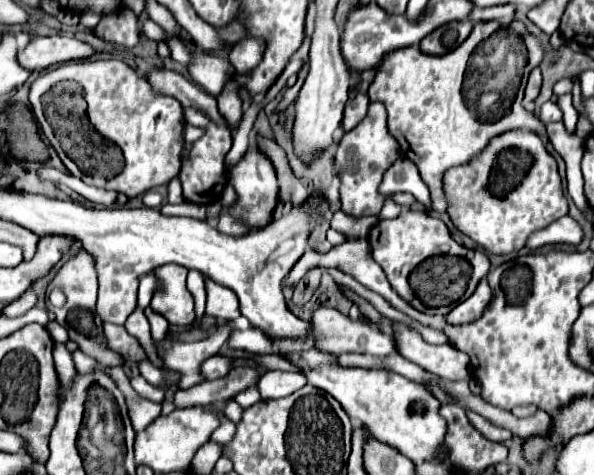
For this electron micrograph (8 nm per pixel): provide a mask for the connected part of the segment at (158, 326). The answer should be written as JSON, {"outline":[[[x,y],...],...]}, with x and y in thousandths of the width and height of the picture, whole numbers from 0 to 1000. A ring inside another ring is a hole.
{"outline":[[[251,644],[244,648],[244,665],[247,665],[251,682],[254,682],[254,712],[258,712],[258,720],[261,720],[261,733],[264,733],[268,754],[274,758],[274,766],[278,766],[281,775],[305,783],[305,800],[301,800],[300,808],[300,817],[305,817],[305,821],[315,821],[315,817],[342,804],[342,792],[335,787],[338,758],[342,758],[342,754],[355,754],[355,749],[375,728],[375,720],[382,716],[382,707],[386,707],[389,695],[392,695],[392,678],[375,678],[375,695],[372,695],[372,699],[362,699],[362,703],[359,703],[355,712],[348,712],[348,716],[338,716],[338,720],[305,720],[305,716],[288,716],[285,678],[281,678],[278,665],[264,661],[264,657],[254,653]]]}

